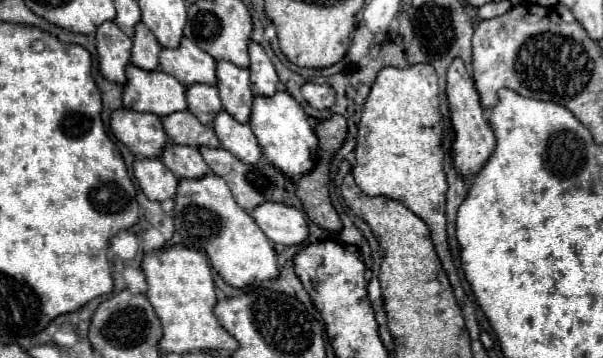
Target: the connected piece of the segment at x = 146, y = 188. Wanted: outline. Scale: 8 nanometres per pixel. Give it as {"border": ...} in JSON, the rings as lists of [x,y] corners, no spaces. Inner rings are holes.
{"border":[[[137,159],[133,169],[139,187],[151,201],[165,201],[175,197],[179,179],[163,165],[161,159]]]}

